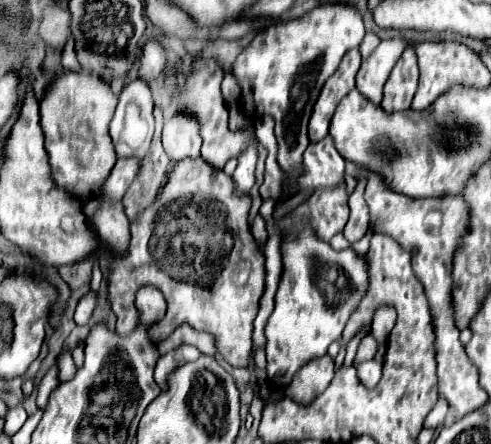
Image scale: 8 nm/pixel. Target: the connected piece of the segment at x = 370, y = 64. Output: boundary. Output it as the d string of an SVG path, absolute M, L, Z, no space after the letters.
M402 37L386 39L374 49L374 53L368 59L362 61L362 67L356 75L356 89L366 99L380 105L382 87L388 81L394 65L398 63L398 59L402 57L406 47L408 47L408 43Z

